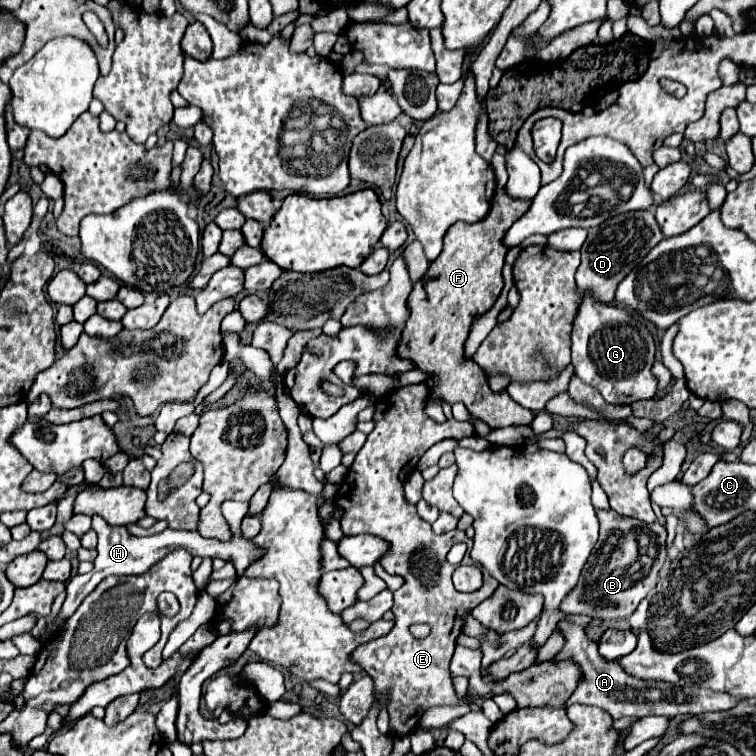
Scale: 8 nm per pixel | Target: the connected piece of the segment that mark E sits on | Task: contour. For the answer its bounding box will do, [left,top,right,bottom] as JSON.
[336,386,498,736]

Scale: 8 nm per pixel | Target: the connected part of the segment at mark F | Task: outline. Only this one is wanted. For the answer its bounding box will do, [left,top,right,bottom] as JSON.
[398,190,534,428]

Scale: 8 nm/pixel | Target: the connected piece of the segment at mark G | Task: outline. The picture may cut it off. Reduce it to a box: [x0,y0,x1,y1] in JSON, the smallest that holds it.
[572,298,656,404]

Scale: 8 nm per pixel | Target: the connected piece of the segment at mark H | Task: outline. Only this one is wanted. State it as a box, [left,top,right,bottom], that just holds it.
[56,502,262,620]

